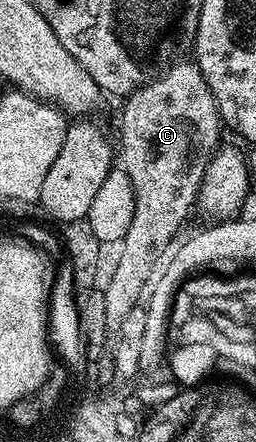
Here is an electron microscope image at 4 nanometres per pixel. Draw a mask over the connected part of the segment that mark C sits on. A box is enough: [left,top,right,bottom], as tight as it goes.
[104,63,224,338]

